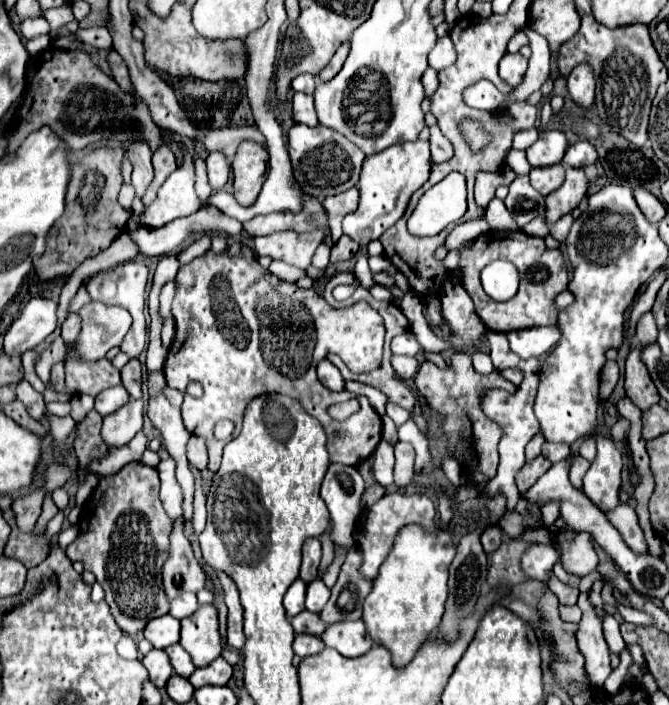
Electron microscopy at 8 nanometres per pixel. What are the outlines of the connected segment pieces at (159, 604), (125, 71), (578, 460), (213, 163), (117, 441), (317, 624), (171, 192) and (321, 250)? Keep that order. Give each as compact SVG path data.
M131 462L123 466L117 474L99 480L91 498L83 506L79 518L79 536L75 538L73 544L67 546L69 560L83 562L85 570L95 574L97 582L105 590L105 602L109 604L115 622L123 632L131 636L139 634L149 620L169 612L169 600L161 586L161 566L167 560L171 528L173 528L173 520L169 520L159 500L157 470L143 466L139 462Z
M117 52L109 54L109 64L113 68L113 78L121 86L121 90L127 92L127 94L135 94L135 88L133 88L131 78L129 78L129 68L127 68L127 64L121 60L121 56Z
M575 456L573 464L571 464L571 472L569 472L571 484L573 484L575 488L581 488L581 478L583 478L583 474L587 472L587 468L589 468L589 462L587 462L585 458L581 458L581 456Z
M211 152L207 156L207 172L209 172L209 186L213 190L221 190L229 178L229 162L221 152Z
M129 400L123 408L103 418L103 440L107 446L127 444L143 428L143 400Z
M307 610L299 612L297 616L293 616L291 618L291 626L293 626L293 630L297 634L313 634L313 636L321 636L323 630L325 630L325 626L319 620L319 616L317 614L311 614Z
M185 158L159 188L155 204L145 208L139 222L143 226L161 228L175 218L195 214L197 208L201 208L201 200L195 194L195 166L191 158Z
M319 244L319 248L317 248L315 254L313 254L311 264L313 264L315 268L321 268L321 270L327 268L327 264L329 264L329 246L327 246L327 244Z

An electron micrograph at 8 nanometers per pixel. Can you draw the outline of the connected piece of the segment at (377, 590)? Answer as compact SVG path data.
M407 524L399 530L387 560L381 564L373 588L363 602L363 622L371 638L393 654L395 666L405 666L421 642L437 630L447 600L447 570L453 556L455 544L449 530L439 526L435 532L427 532L419 524Z

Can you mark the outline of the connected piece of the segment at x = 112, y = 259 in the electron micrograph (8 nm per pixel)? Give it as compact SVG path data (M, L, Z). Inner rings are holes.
M123 232L103 254L99 254L99 256L95 256L95 258L91 258L91 260L85 260L85 262L67 278L67 282L65 282L63 290L61 290L57 308L57 326L60 327L66 319L71 298L75 296L77 288L79 288L87 278L91 278L91 276L97 274L97 272L115 268L117 264L131 262L131 260L135 260L137 256L139 256L137 244L131 240L131 236L129 236L127 232Z

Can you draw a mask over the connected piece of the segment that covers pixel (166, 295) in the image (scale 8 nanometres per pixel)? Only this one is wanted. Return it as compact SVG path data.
M174 280L164 285L161 290L159 301L159 313L164 318L170 318L171 315L171 304L175 296L175 282Z

